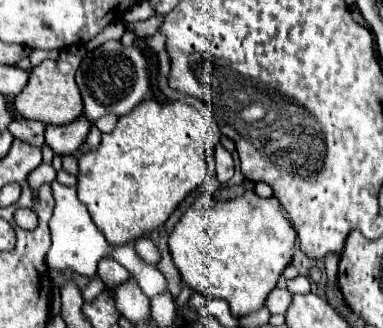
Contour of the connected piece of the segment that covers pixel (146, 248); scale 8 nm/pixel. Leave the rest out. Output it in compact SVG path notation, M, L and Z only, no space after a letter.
M140 236L138 242L134 242L136 246L136 252L140 254L140 258L146 262L146 264L158 264L160 262L160 250L156 246L156 242L150 238L150 236Z

